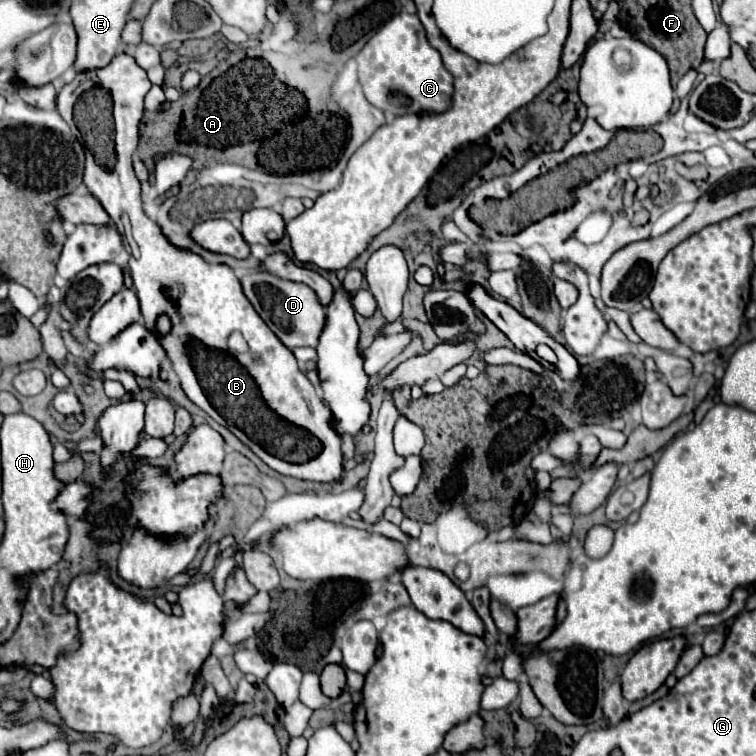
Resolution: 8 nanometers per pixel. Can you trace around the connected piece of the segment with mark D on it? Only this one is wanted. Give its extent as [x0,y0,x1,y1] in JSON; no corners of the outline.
[241,271,325,349]

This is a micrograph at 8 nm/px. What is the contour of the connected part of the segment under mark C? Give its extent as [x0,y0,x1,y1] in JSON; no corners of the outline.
[357,11,453,117]

